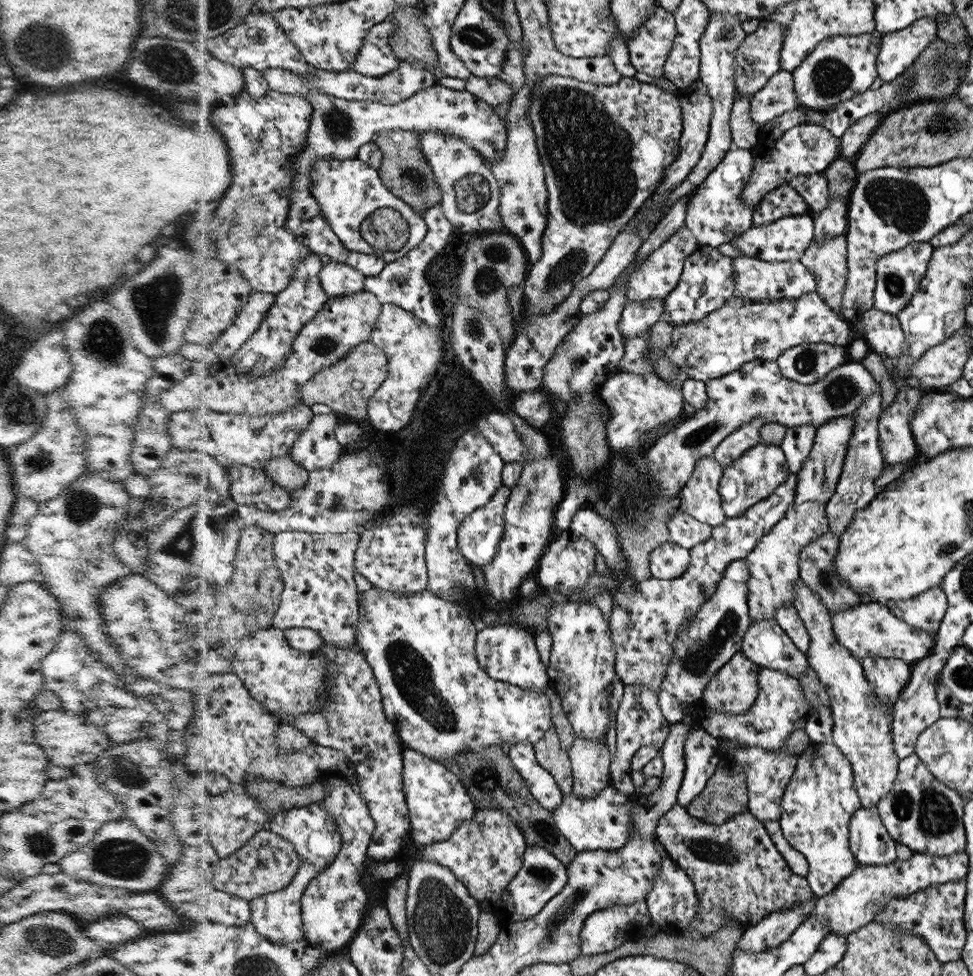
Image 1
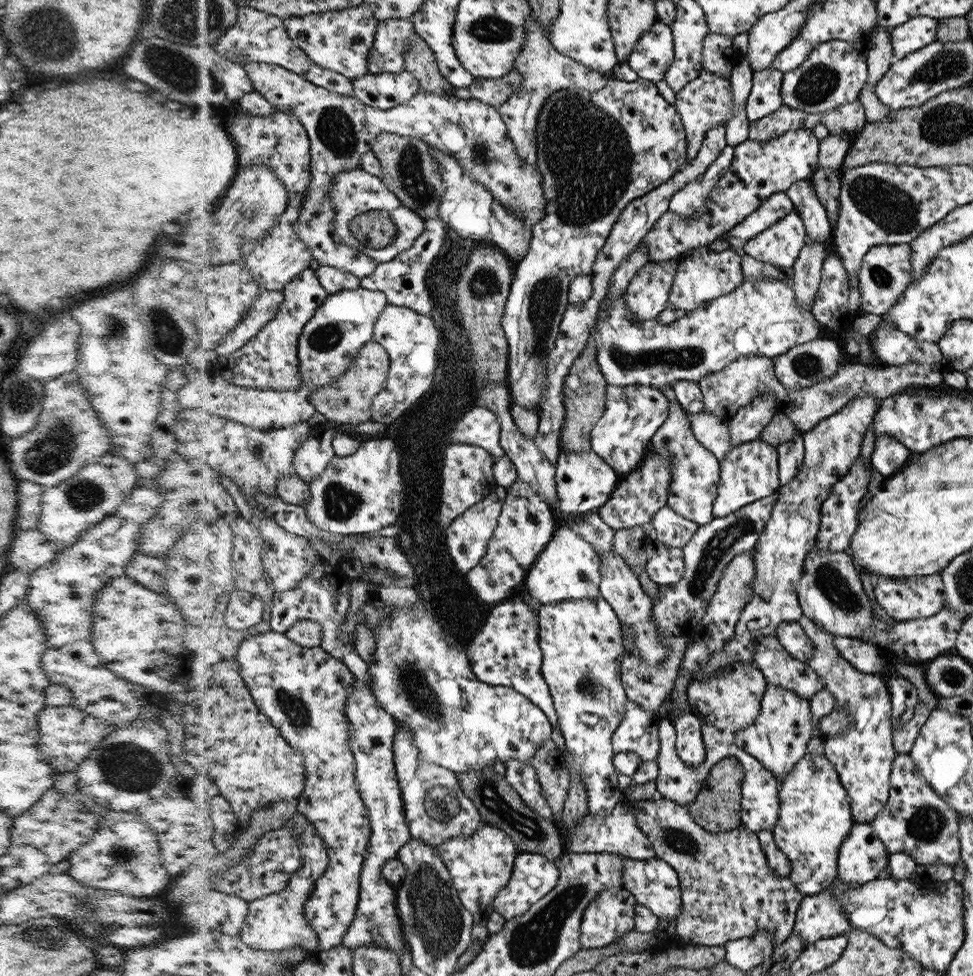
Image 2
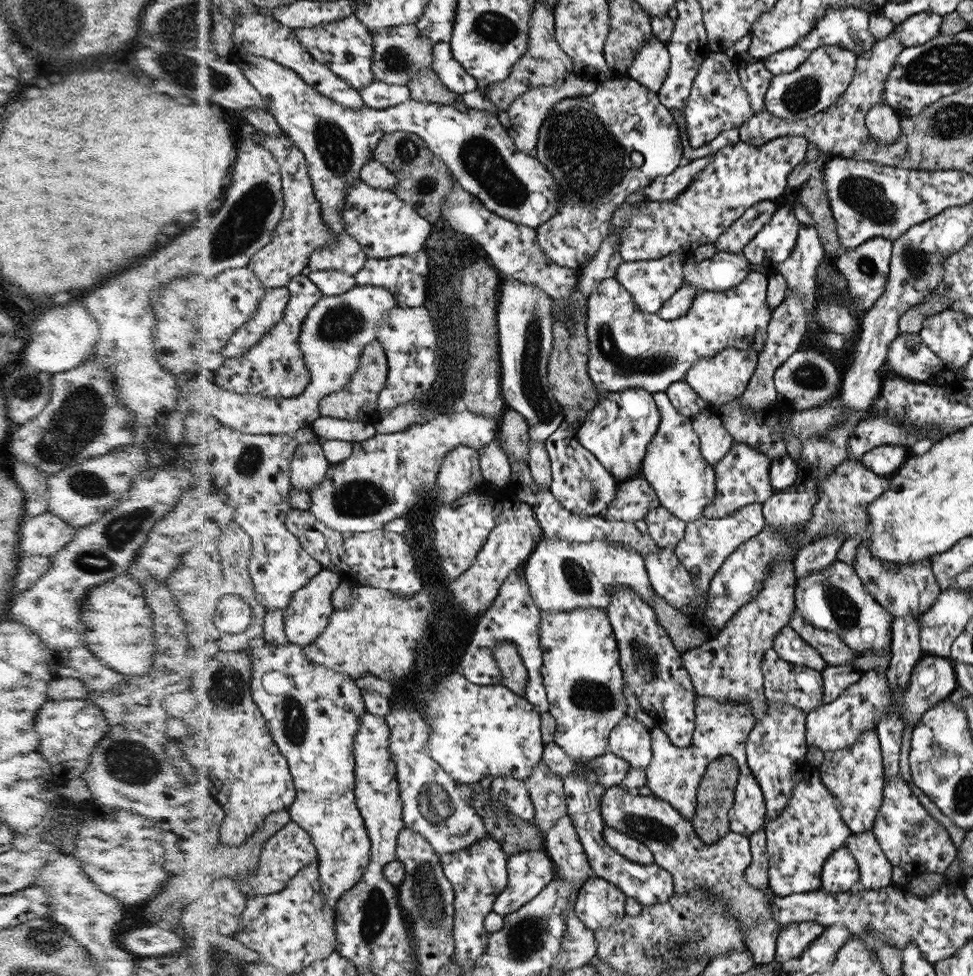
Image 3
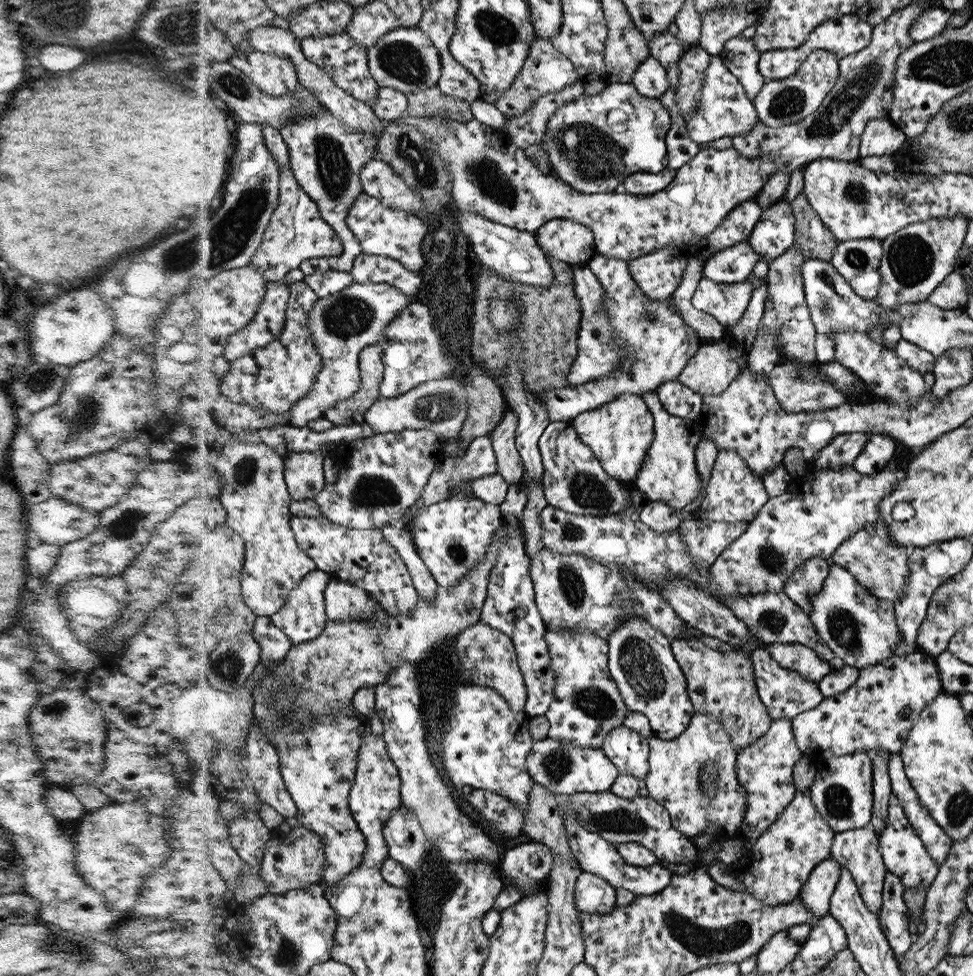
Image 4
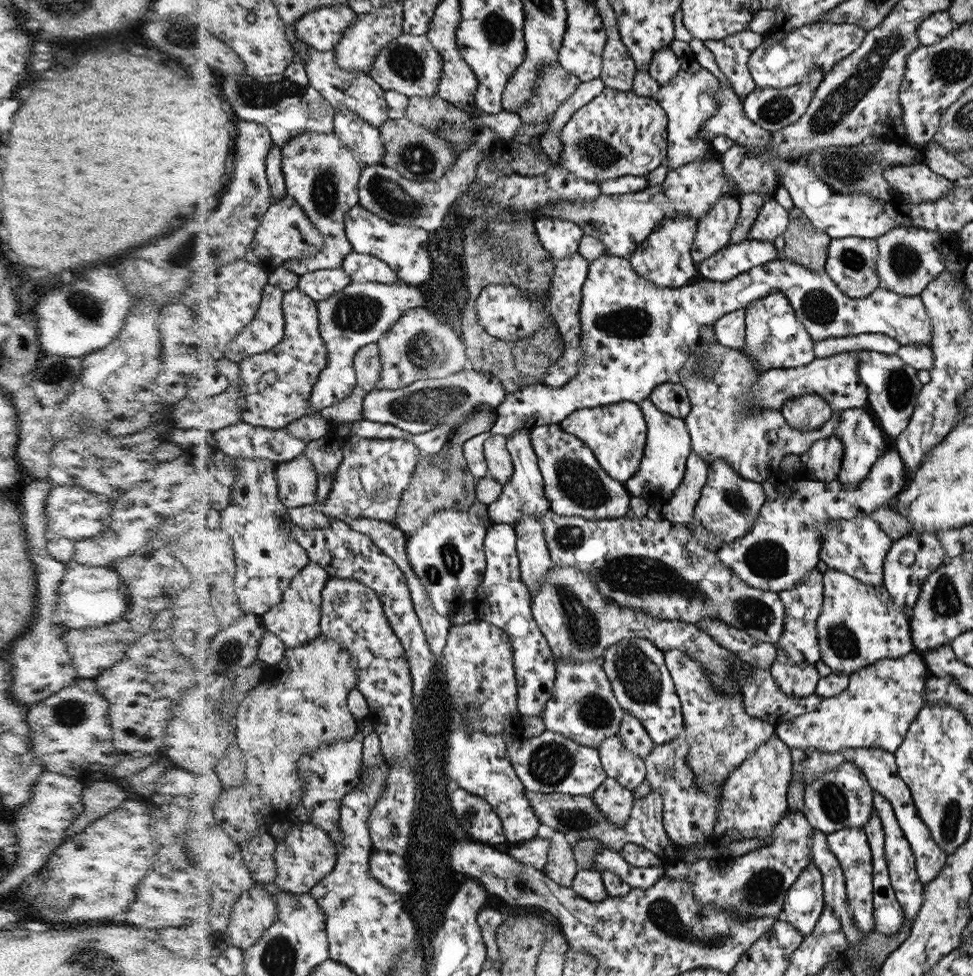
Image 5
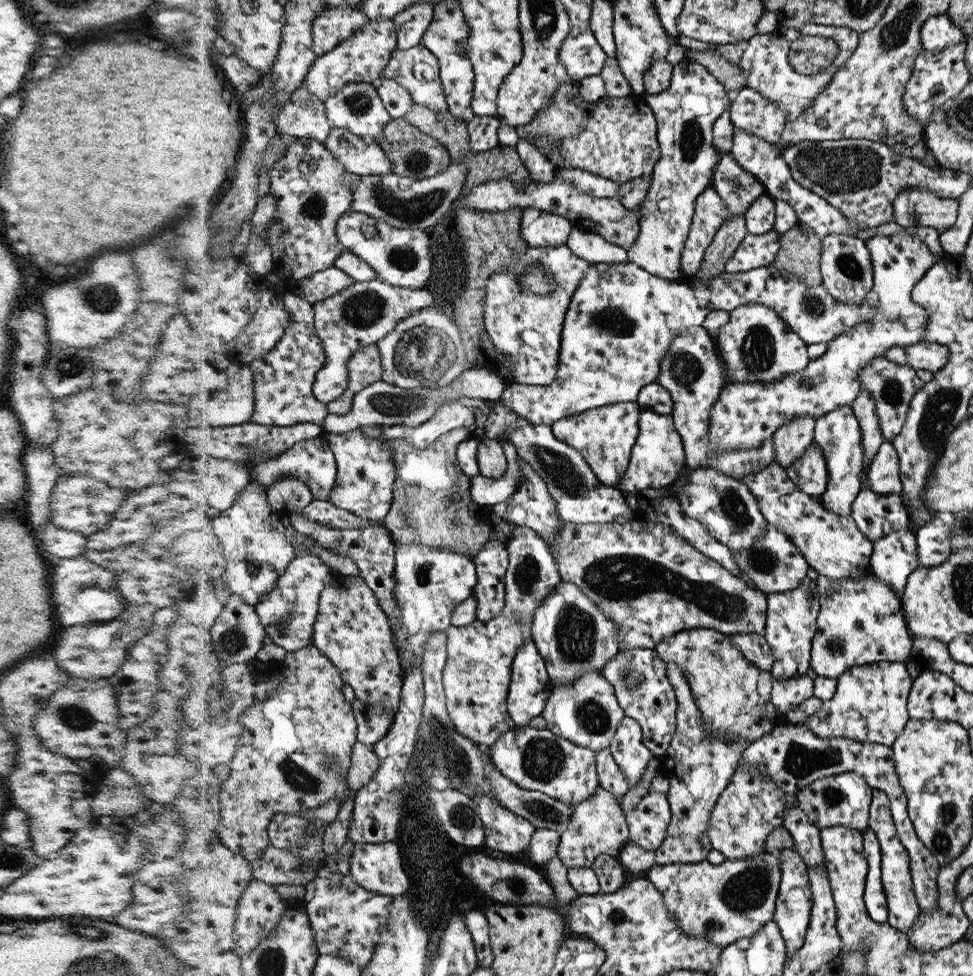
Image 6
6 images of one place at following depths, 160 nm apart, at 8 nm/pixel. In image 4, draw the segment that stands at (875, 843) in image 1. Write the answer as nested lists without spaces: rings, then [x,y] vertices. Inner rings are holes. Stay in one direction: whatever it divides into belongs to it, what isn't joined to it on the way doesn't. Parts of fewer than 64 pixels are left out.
[[[834,858],[823,860],[814,867],[804,890],[799,898],[804,902],[804,907],[814,917],[824,917],[829,913],[829,900],[837,888],[840,880],[842,865]]]

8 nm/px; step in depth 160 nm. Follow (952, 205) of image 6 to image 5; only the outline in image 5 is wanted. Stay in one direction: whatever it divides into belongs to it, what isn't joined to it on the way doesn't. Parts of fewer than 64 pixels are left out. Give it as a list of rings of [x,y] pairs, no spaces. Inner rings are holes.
[[[923,162],[910,166],[889,164],[884,175],[894,193],[910,204],[938,200],[947,196],[955,186],[953,181],[932,172]]]

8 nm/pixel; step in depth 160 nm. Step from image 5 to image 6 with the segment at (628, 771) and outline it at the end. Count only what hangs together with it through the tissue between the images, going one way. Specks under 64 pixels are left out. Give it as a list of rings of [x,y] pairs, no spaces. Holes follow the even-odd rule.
[[[609,748],[596,752],[597,772],[600,778],[600,788],[612,793],[616,799],[621,799],[630,790],[630,781],[610,752]]]

